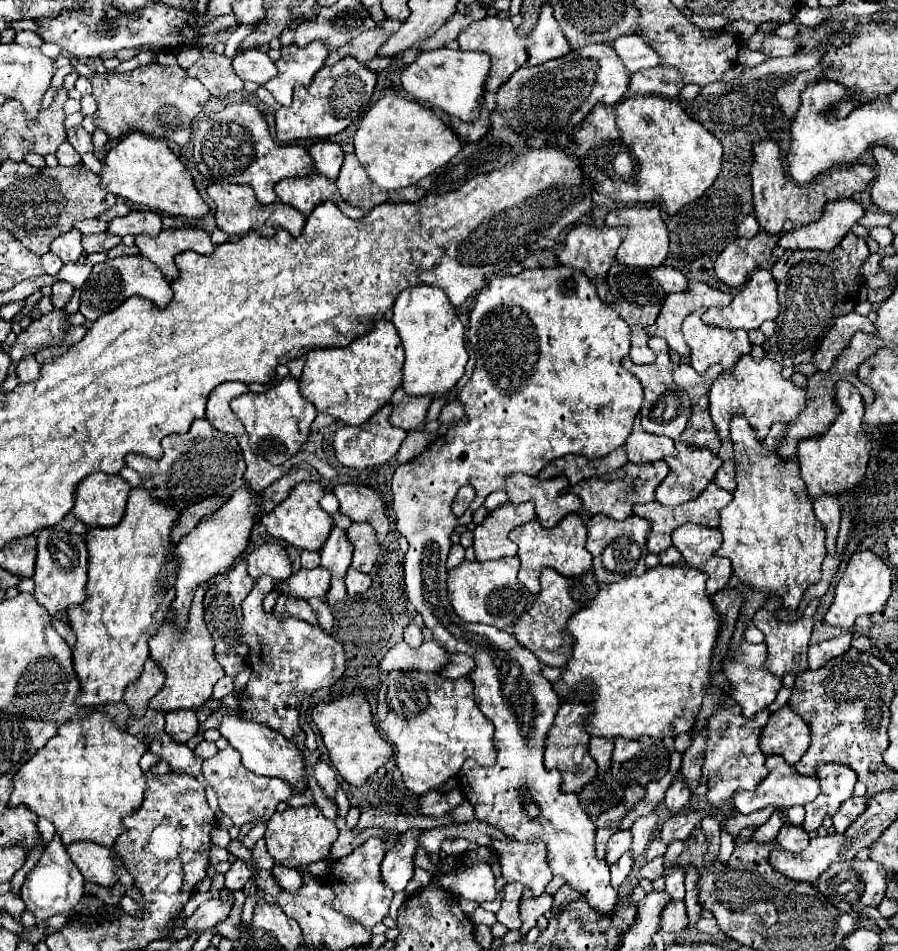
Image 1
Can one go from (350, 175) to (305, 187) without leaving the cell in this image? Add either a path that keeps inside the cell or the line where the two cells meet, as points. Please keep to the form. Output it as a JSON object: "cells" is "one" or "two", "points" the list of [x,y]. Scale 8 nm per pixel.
{"cells":"two","points":[[335,181],[341,198],[343,198],[345,202],[348,202],[353,206],[361,208],[361,210],[364,210],[366,213]]}

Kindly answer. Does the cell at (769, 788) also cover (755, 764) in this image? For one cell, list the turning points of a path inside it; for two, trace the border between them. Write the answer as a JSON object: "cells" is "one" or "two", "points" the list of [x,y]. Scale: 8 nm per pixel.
{"cells":"two","points":[[733,797],[739,790],[755,791],[757,789],[762,779],[765,779],[766,775],[768,775],[768,770],[765,766],[766,757]]}

